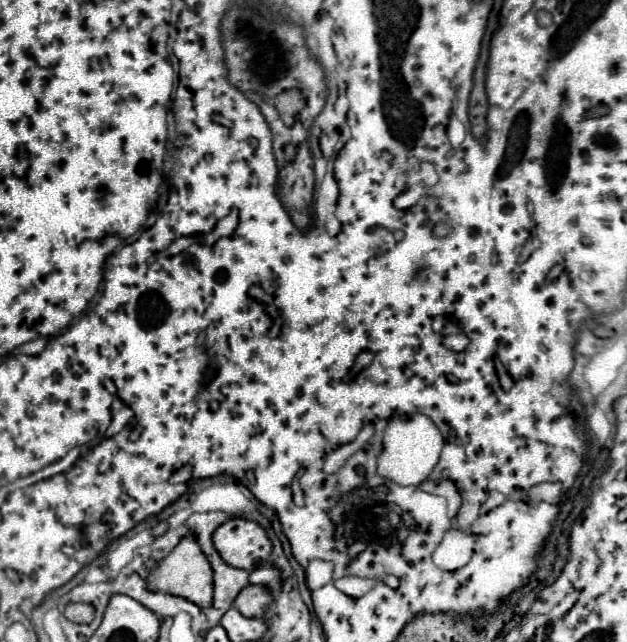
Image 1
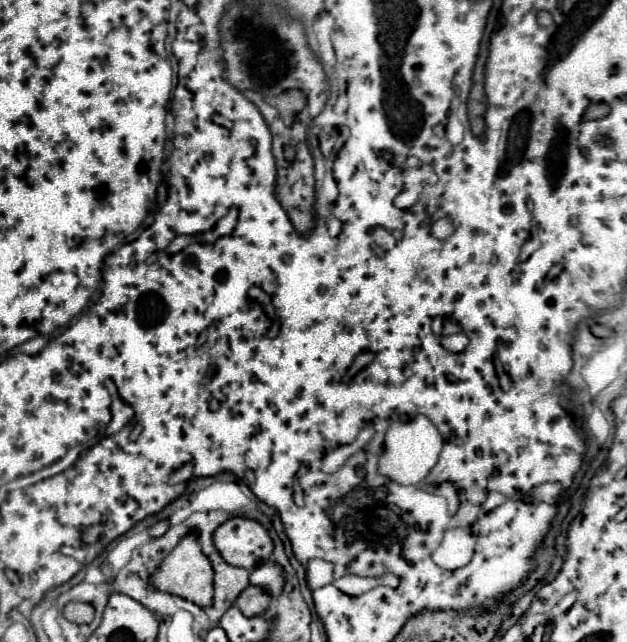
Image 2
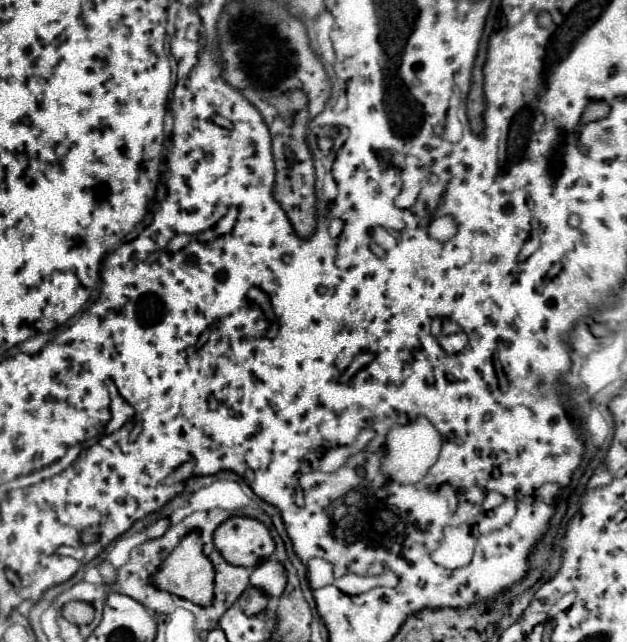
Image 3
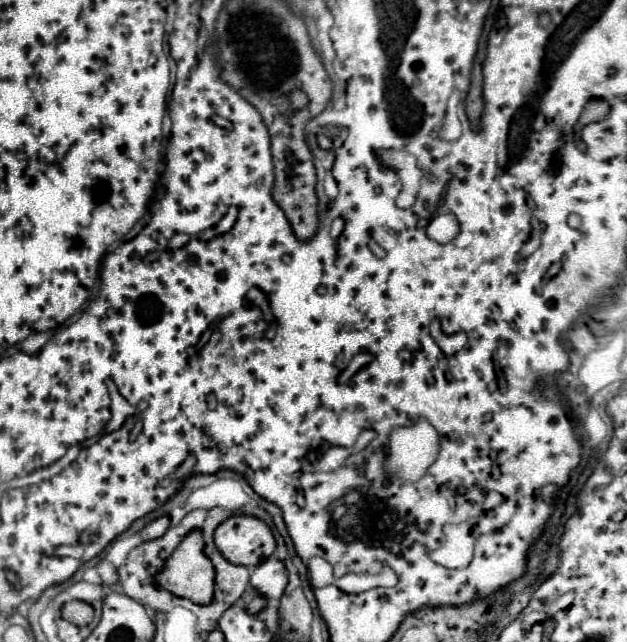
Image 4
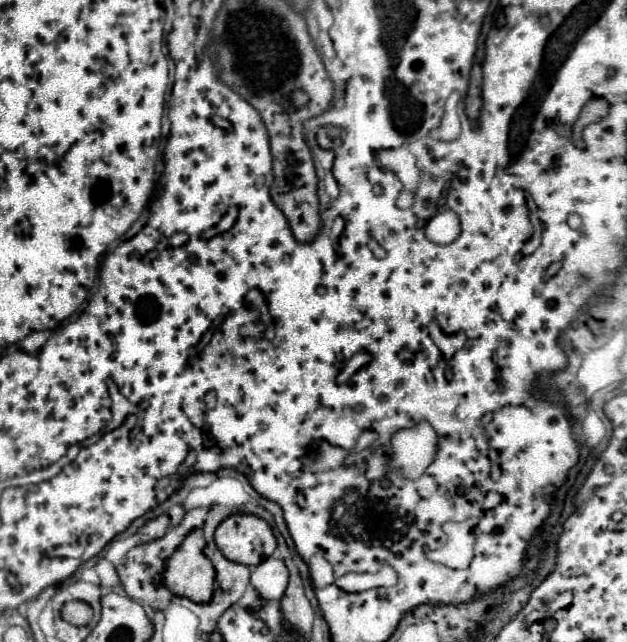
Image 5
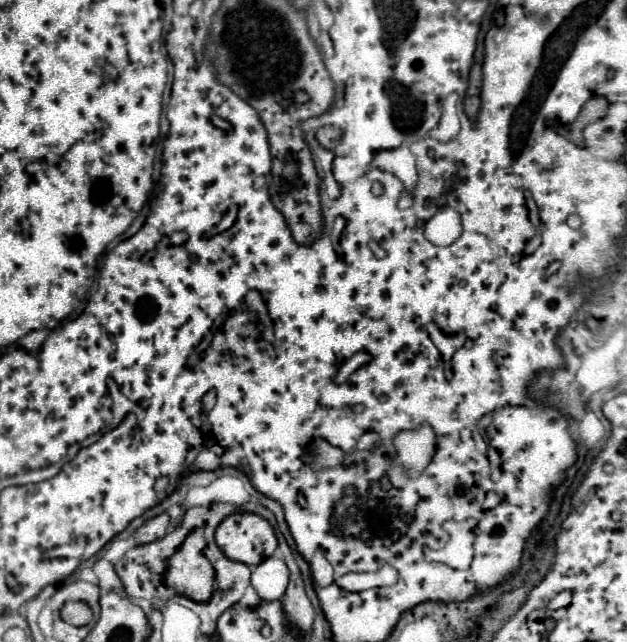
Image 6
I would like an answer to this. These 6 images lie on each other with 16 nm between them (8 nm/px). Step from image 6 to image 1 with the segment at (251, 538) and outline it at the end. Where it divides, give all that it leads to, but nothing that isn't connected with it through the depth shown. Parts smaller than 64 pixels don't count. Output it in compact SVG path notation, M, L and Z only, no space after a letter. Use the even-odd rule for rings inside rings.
M230 518L218 526L212 540L220 558L228 566L242 568L246 572L268 564L268 556L272 552L272 544L264 528L244 518Z

